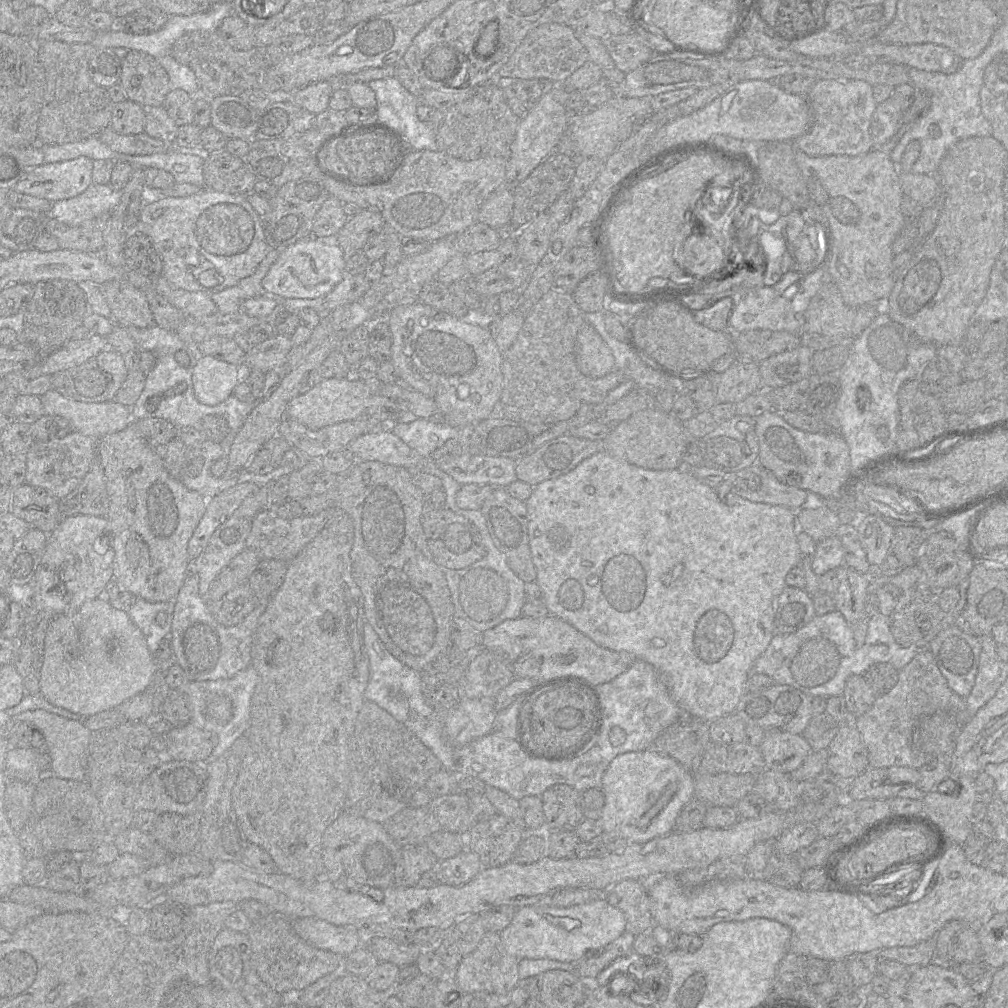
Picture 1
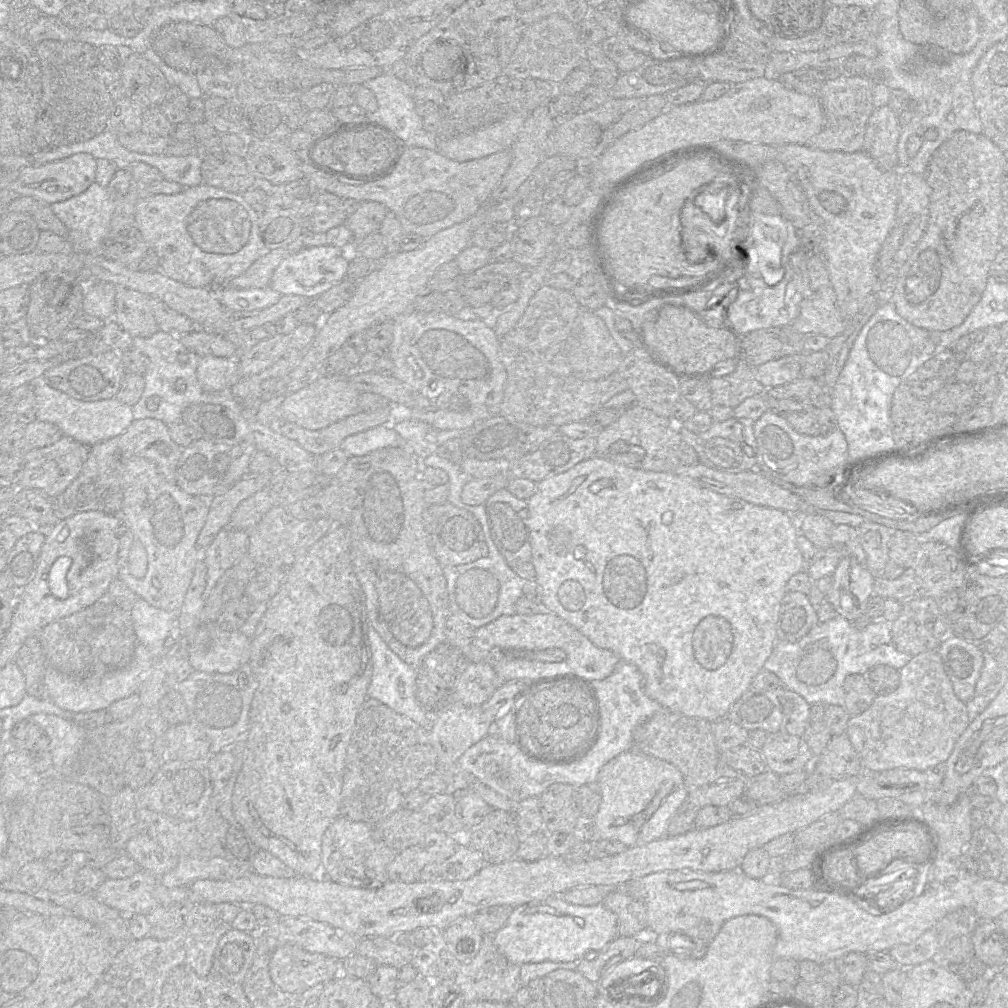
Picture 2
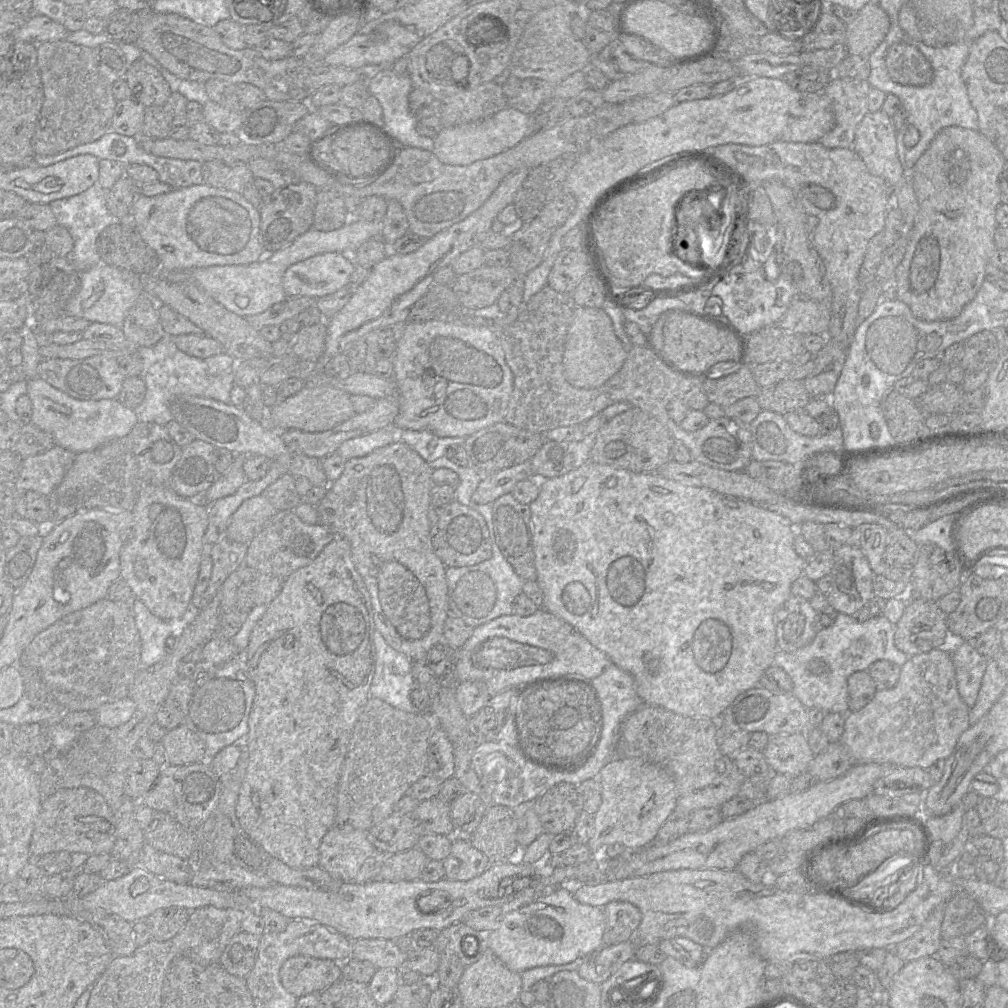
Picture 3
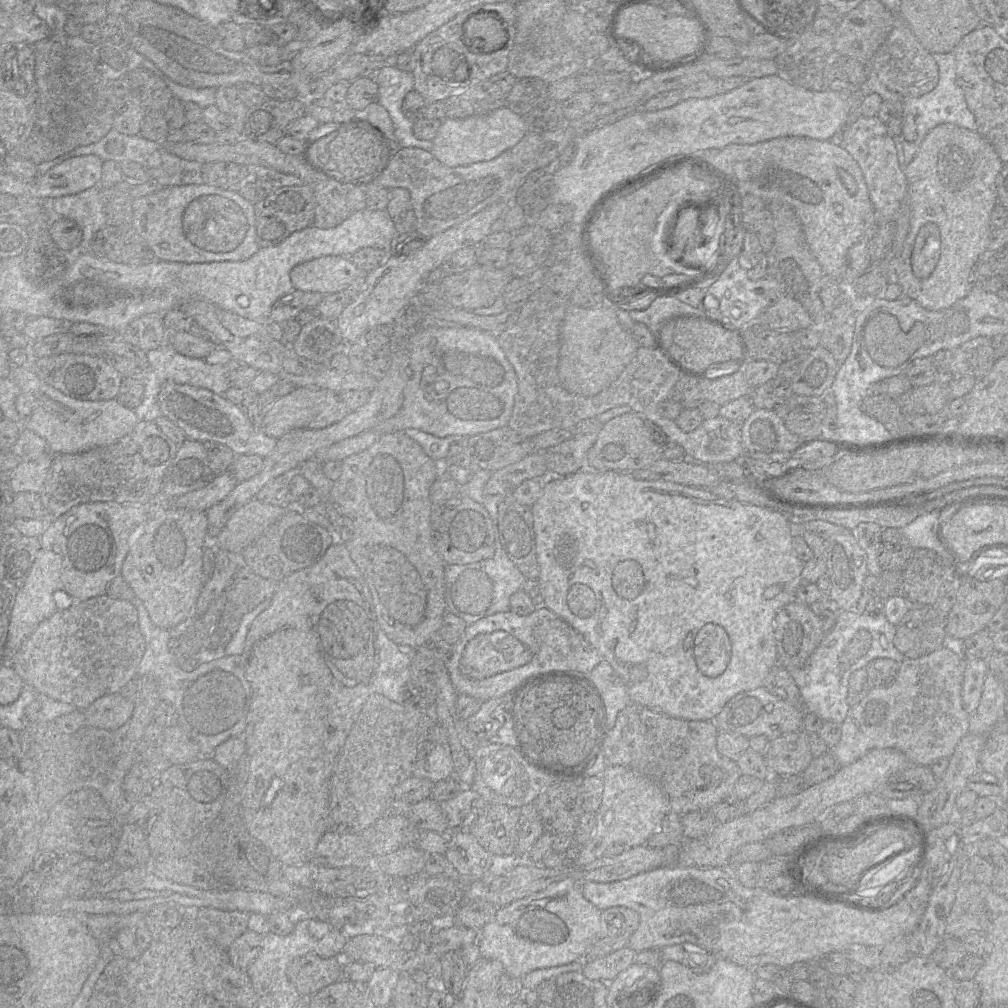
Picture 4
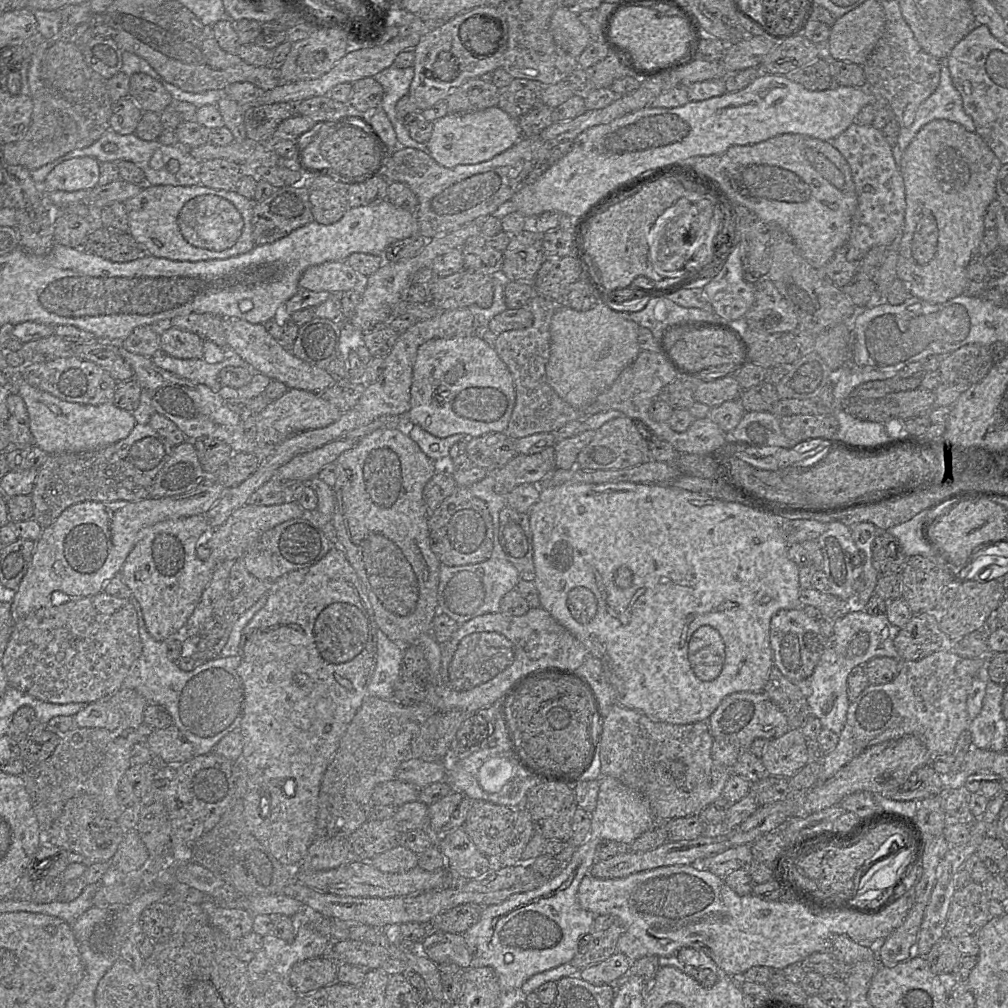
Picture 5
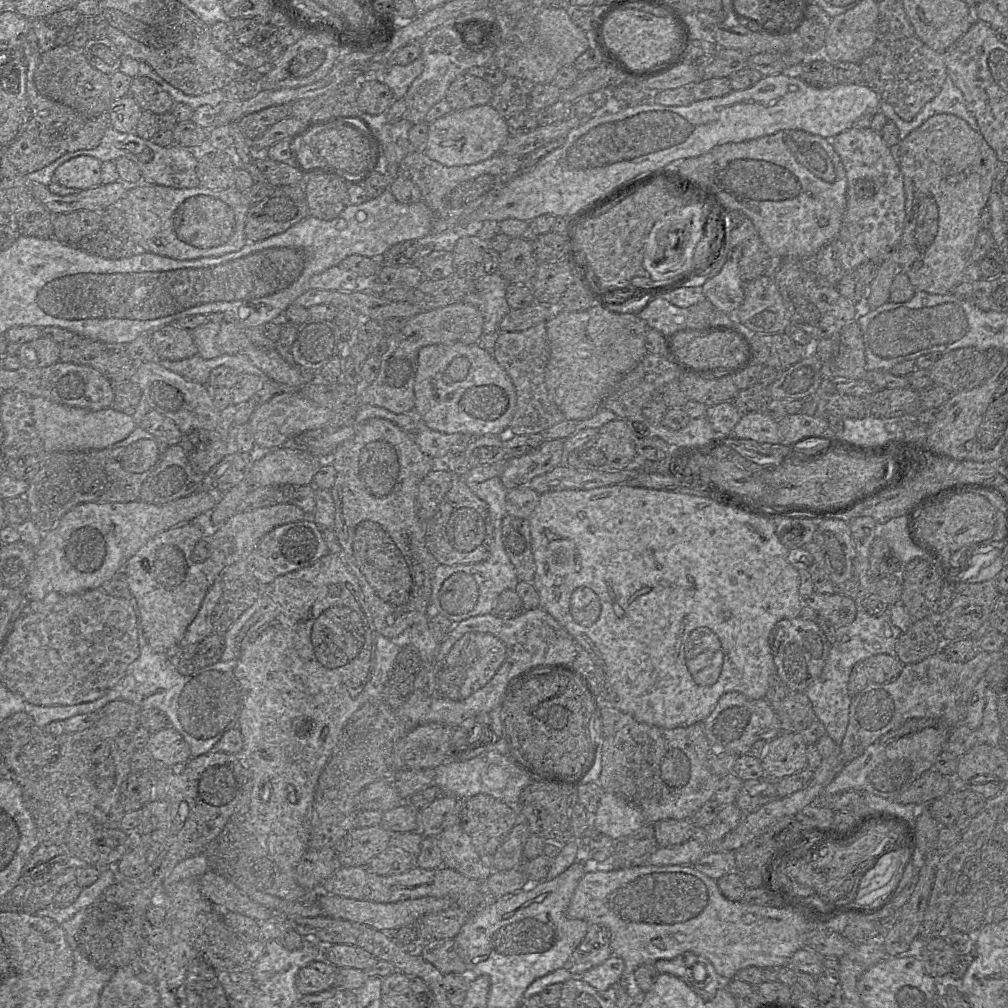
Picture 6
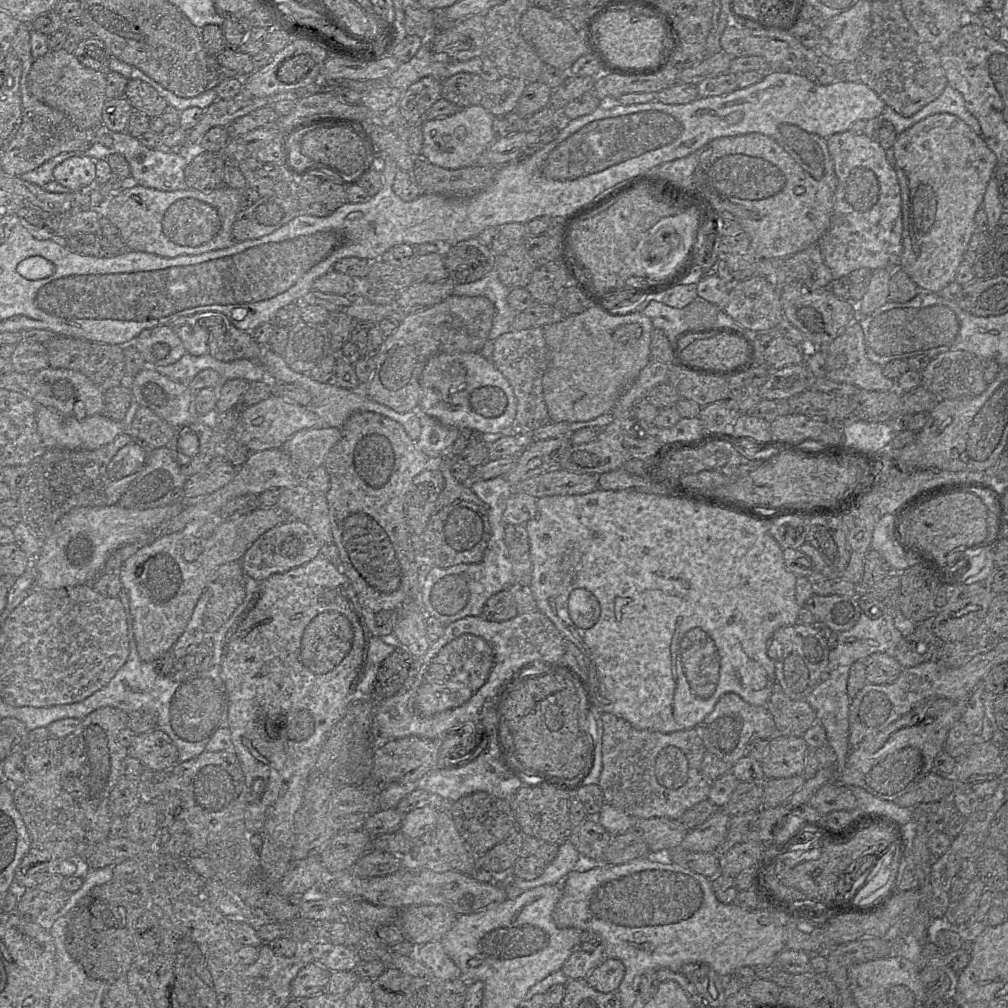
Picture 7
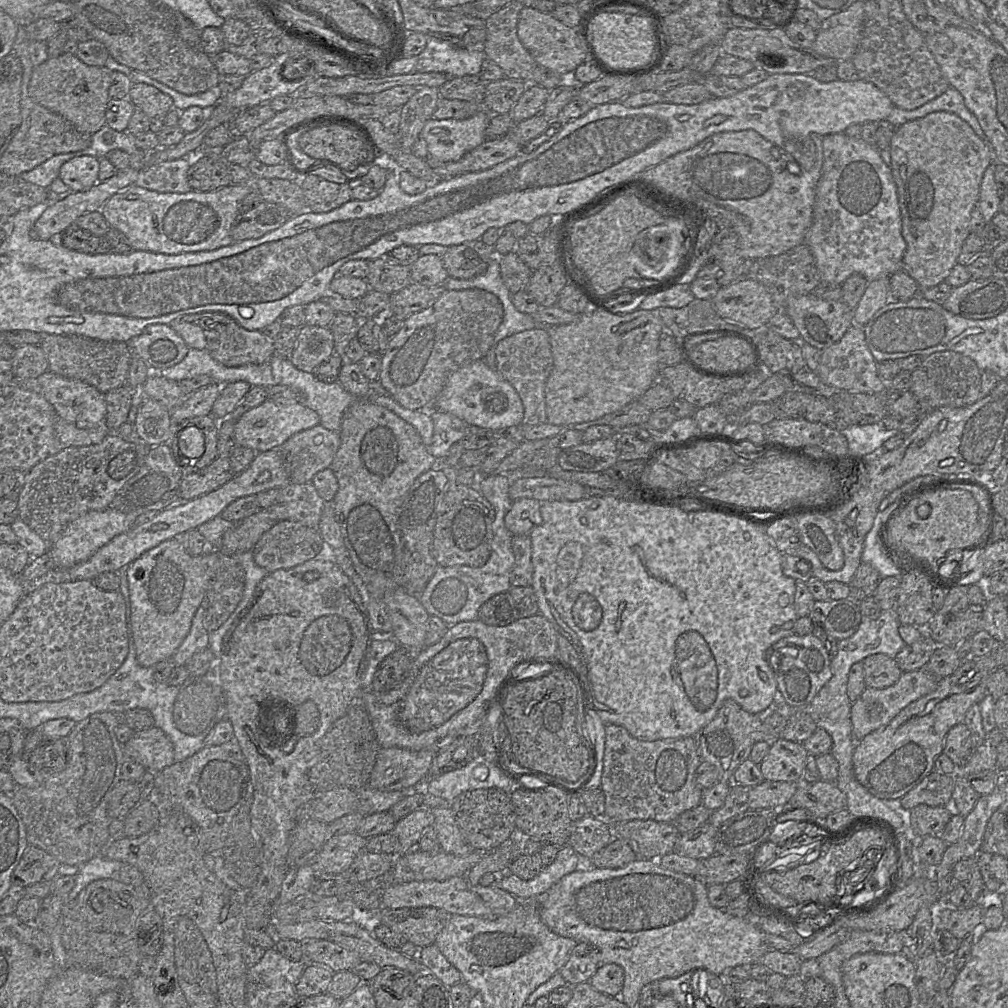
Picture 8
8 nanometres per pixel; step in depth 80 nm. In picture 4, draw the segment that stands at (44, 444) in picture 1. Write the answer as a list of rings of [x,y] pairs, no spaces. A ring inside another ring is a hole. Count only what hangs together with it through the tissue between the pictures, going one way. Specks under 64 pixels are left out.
[[[50,452],[50,454],[40,456],[35,460],[20,462],[8,482],[8,486],[13,494],[20,492],[40,494],[53,457],[54,454]]]

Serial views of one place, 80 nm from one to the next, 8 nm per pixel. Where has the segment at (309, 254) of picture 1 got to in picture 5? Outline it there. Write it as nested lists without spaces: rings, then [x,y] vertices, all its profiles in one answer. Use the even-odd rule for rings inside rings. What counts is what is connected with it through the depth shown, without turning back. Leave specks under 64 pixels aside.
[[[329,261],[308,267],[299,280],[300,289],[343,294],[356,287],[358,273],[346,261]]]

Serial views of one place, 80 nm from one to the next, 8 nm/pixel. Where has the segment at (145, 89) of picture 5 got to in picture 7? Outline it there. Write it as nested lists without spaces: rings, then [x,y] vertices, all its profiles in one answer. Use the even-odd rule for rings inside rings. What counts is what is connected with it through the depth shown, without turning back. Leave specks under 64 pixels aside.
[[[141,79],[128,80],[124,97],[133,110],[138,110],[149,118],[161,116],[169,105],[155,88]]]

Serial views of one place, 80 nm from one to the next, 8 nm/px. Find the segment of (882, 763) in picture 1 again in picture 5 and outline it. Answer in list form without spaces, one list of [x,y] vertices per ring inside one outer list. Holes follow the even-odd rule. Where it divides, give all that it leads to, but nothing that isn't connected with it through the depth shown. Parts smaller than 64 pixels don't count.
[[[943,648],[919,660],[900,661],[898,675],[886,684],[870,684],[851,702],[834,749],[826,752],[817,782],[832,777],[867,748],[905,735],[920,738],[933,757],[953,754],[960,734],[969,728],[967,696],[988,655],[968,659]]]

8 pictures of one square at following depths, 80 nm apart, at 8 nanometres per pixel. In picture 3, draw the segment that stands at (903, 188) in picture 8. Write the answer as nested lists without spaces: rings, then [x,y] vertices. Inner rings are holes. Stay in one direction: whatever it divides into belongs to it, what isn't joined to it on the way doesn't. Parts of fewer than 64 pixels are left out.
[[[950,126],[942,129],[932,140],[929,147],[920,156],[910,173],[907,173],[919,203],[919,211],[914,220],[914,225],[909,234],[908,245],[901,263],[895,271],[896,299],[904,302],[912,314],[924,321],[941,321],[957,317],[963,308],[973,300],[985,280],[985,268],[997,249],[994,233],[998,227],[995,214],[1001,201],[999,177],[1006,159],[999,149],[982,133],[962,127]]]

